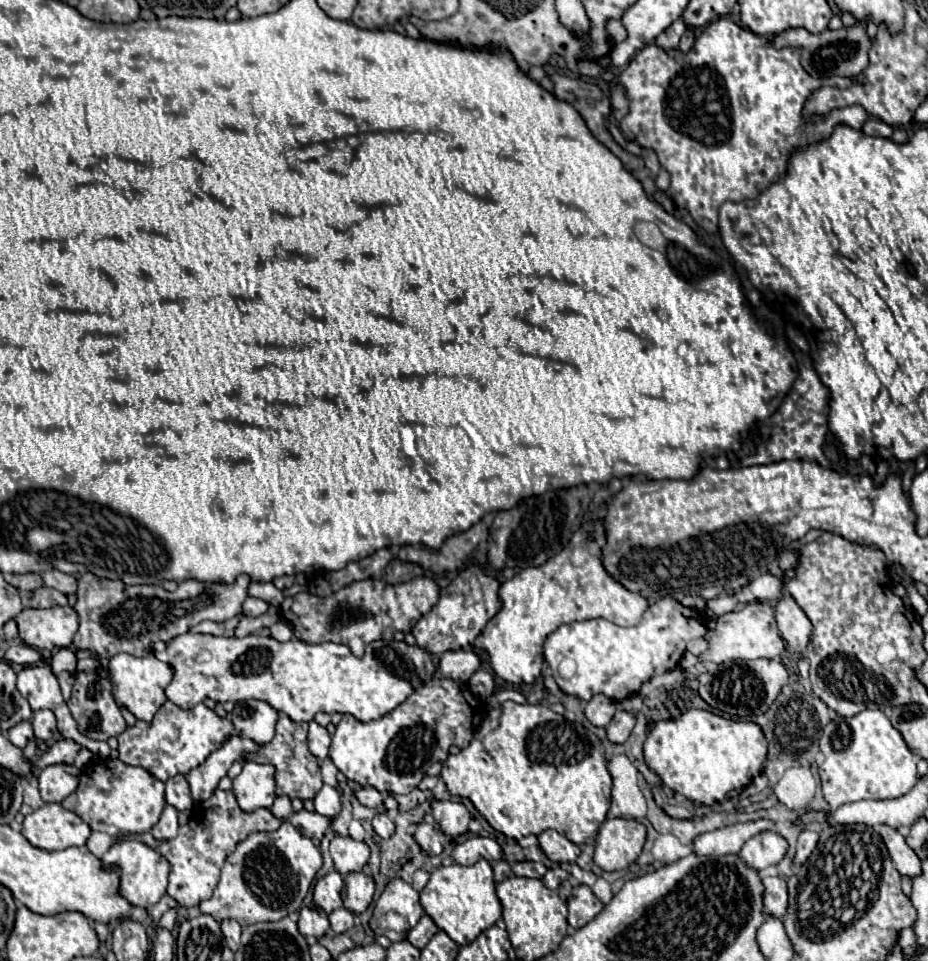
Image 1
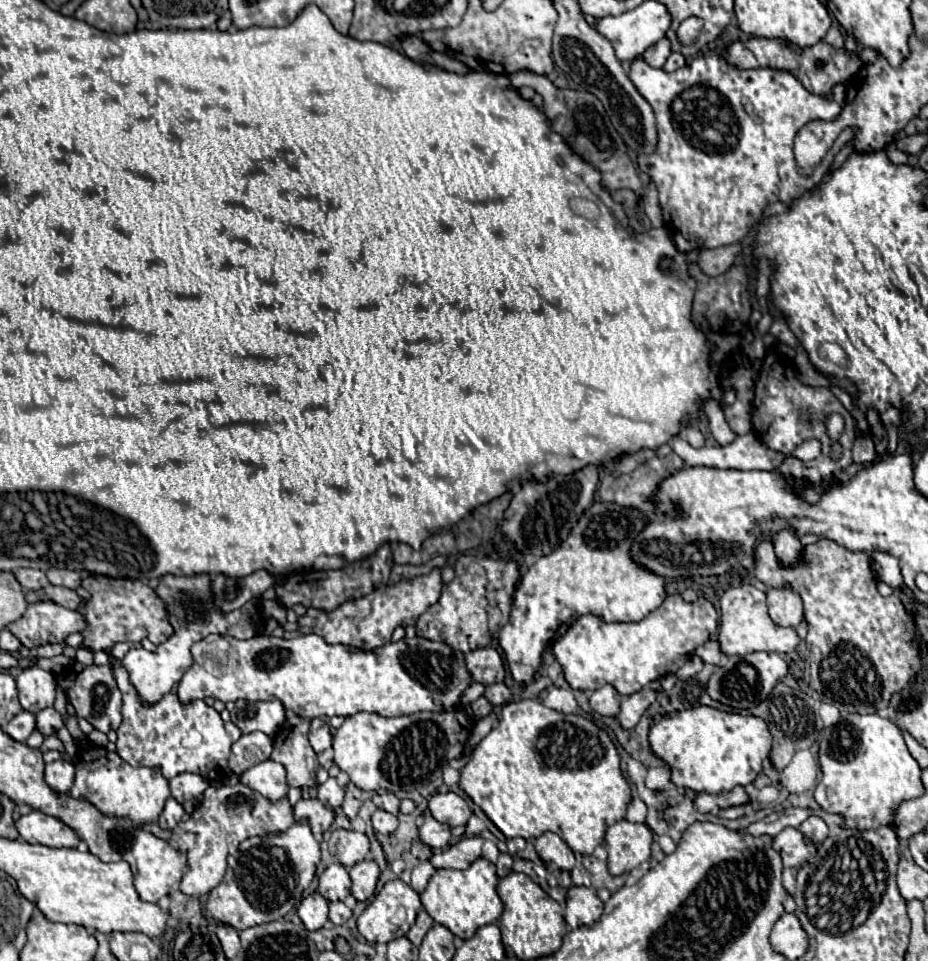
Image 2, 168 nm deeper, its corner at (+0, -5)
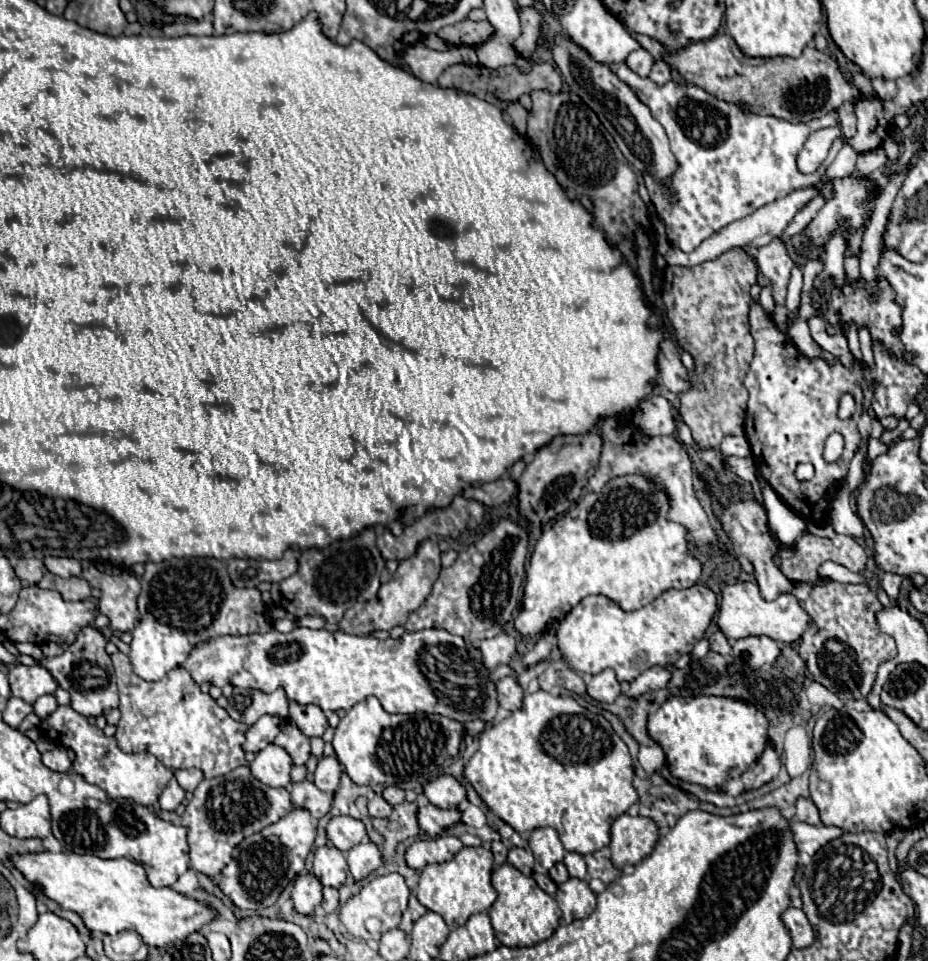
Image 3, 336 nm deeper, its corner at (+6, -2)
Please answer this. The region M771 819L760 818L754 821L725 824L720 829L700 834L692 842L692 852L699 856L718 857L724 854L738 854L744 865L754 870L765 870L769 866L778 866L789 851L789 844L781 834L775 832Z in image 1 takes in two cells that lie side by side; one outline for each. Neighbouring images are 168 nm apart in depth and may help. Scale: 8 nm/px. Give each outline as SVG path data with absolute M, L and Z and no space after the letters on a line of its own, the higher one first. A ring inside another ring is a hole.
M760 818L754 821L725 824L720 829L700 834L692 842L692 852L699 856L718 857L724 854L738 854L747 840L760 832L773 830L771 819Z
M766 830L745 842L738 852L740 861L754 870L778 866L789 851L789 844L775 830Z

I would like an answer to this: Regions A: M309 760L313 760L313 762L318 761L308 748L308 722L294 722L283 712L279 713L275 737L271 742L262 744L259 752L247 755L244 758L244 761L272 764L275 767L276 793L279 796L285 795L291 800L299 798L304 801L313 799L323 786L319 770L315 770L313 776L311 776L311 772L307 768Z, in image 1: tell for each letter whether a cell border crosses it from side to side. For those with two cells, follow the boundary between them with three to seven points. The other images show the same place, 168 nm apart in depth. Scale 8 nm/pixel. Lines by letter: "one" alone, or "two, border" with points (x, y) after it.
A: one

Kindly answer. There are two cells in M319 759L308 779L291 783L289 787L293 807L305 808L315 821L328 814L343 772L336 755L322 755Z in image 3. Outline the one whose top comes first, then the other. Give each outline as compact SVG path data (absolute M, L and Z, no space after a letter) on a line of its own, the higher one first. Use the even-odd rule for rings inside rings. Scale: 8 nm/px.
M322 755L319 756L319 759L316 770L310 775L310 778L320 790L334 794L340 784L340 777L343 772L342 764L336 755Z
M309 777L290 784L290 799L293 807L305 808L315 821L328 814L333 794L317 788Z

